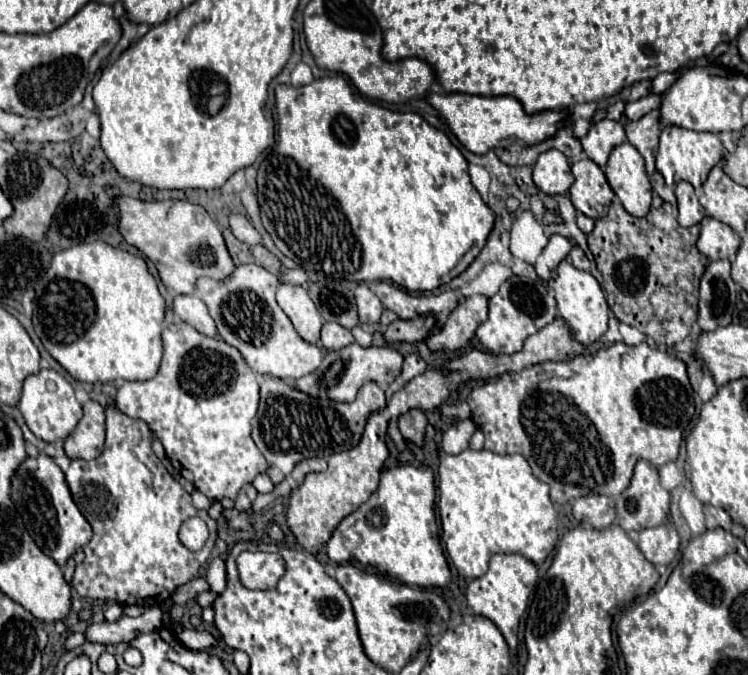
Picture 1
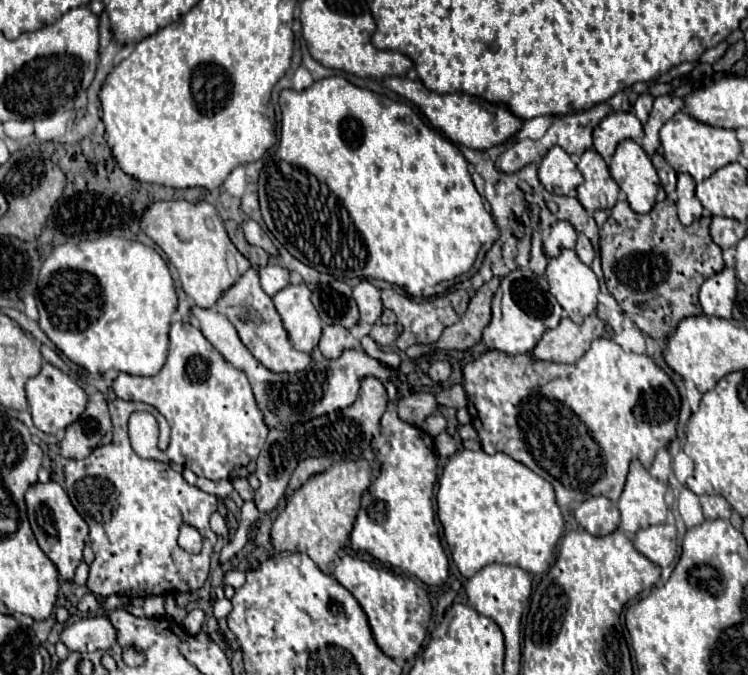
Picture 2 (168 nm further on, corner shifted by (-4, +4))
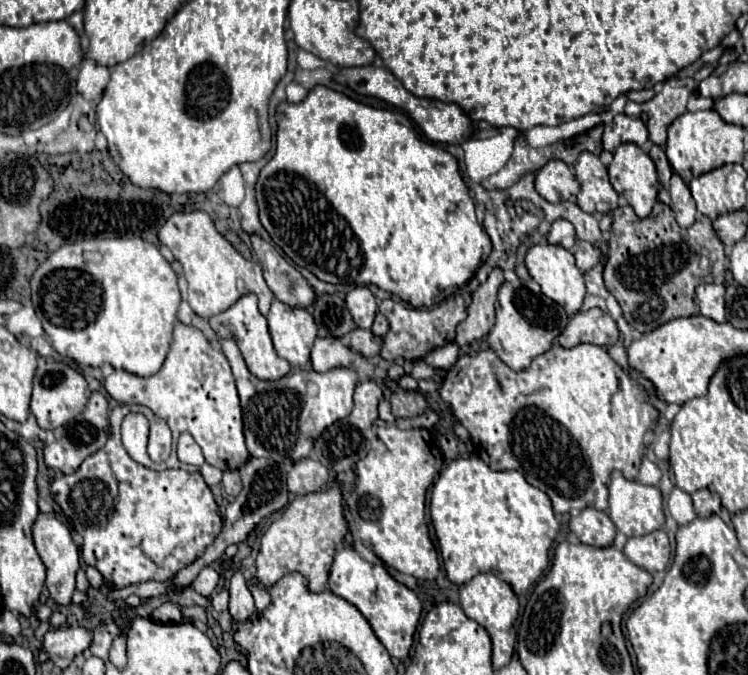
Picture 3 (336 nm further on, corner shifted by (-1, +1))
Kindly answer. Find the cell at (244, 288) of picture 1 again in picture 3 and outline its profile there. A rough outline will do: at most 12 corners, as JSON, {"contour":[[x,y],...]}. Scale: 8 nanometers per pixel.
{"contour":[[255,294],[211,316],[211,328],[231,330],[249,370],[261,380],[291,372],[277,356]]}

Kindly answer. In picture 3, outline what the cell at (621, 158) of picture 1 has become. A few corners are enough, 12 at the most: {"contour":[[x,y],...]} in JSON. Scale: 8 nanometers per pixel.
{"contour":[[621,144],[607,170],[639,218],[657,202],[657,172],[639,146]]}

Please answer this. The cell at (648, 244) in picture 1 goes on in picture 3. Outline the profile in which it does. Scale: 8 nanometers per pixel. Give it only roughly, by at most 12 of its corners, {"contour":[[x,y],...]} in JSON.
{"contour":[[611,212],[607,290],[641,334],[699,314],[723,244],[703,214],[677,226]]}

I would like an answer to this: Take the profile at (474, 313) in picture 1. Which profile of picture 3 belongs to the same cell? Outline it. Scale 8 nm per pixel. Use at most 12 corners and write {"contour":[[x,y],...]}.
{"contour":[[495,268],[473,292],[467,318],[457,324],[459,346],[491,330],[503,270]]}

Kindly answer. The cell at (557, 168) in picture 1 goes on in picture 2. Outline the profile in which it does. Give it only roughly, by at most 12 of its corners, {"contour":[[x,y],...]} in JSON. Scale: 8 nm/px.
{"contour":[[560,147],[538,167],[540,183],[554,195],[572,195],[584,177]]}

